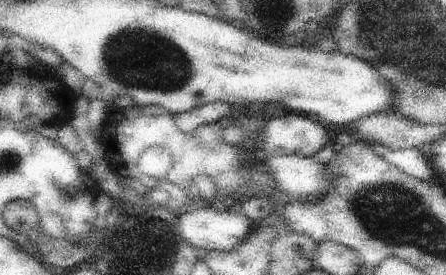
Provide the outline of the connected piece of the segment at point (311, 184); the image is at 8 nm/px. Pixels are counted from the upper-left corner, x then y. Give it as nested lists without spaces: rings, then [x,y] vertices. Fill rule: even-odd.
[[[275,155],[265,162],[269,166],[273,178],[276,180],[280,191],[288,198],[314,199],[322,197],[330,189],[332,176],[326,169],[326,162],[319,163],[315,157],[303,155]]]

